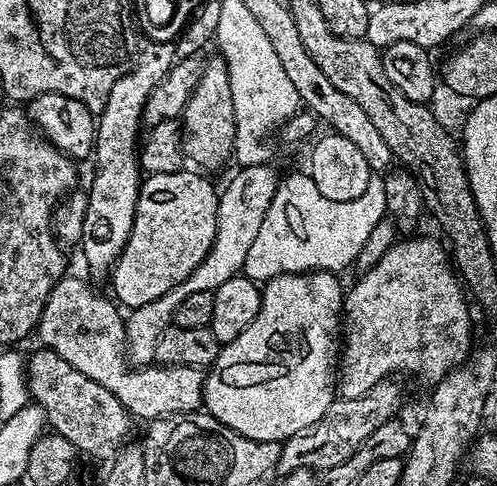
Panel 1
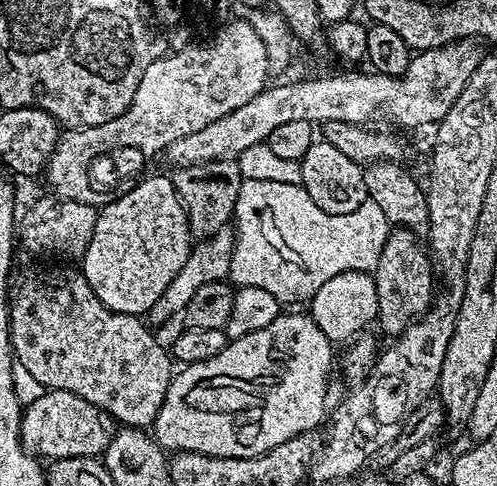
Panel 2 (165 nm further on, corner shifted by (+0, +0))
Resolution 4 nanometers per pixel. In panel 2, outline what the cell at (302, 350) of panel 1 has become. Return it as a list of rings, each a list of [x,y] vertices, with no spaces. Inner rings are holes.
[[[300,310],[285,311],[278,318],[274,318],[274,322],[270,322],[270,326],[262,326],[262,330],[254,330],[254,334],[246,334],[242,338],[229,342],[221,352],[214,354],[214,358],[206,358],[206,362],[181,367],[173,375],[170,386],[166,390],[166,398],[156,415],[154,425],[156,443],[161,448],[171,450],[173,453],[197,452],[198,454],[217,456],[218,458],[254,458],[274,450],[274,446],[282,446],[282,442],[290,442],[290,438],[294,438],[298,434],[319,429],[320,419],[322,419],[322,424],[326,416],[324,399],[328,396],[328,371],[332,368],[332,348],[334,348],[334,344],[318,328],[311,316],[303,311],[302,313],[296,311]]]

